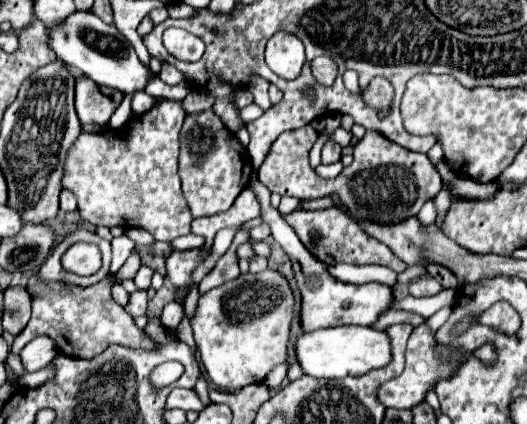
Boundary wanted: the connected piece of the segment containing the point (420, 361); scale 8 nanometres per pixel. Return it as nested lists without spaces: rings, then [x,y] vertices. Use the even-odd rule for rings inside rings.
[[[427,324],[417,326],[407,342],[405,350],[405,370],[401,376],[387,380],[379,386],[377,398],[385,408],[413,408],[415,404],[421,404],[425,400],[425,394],[431,386],[435,386],[439,380],[447,378],[449,374],[455,372],[455,368],[461,364],[461,356],[451,348],[445,348],[435,342],[435,334],[427,328]]]

